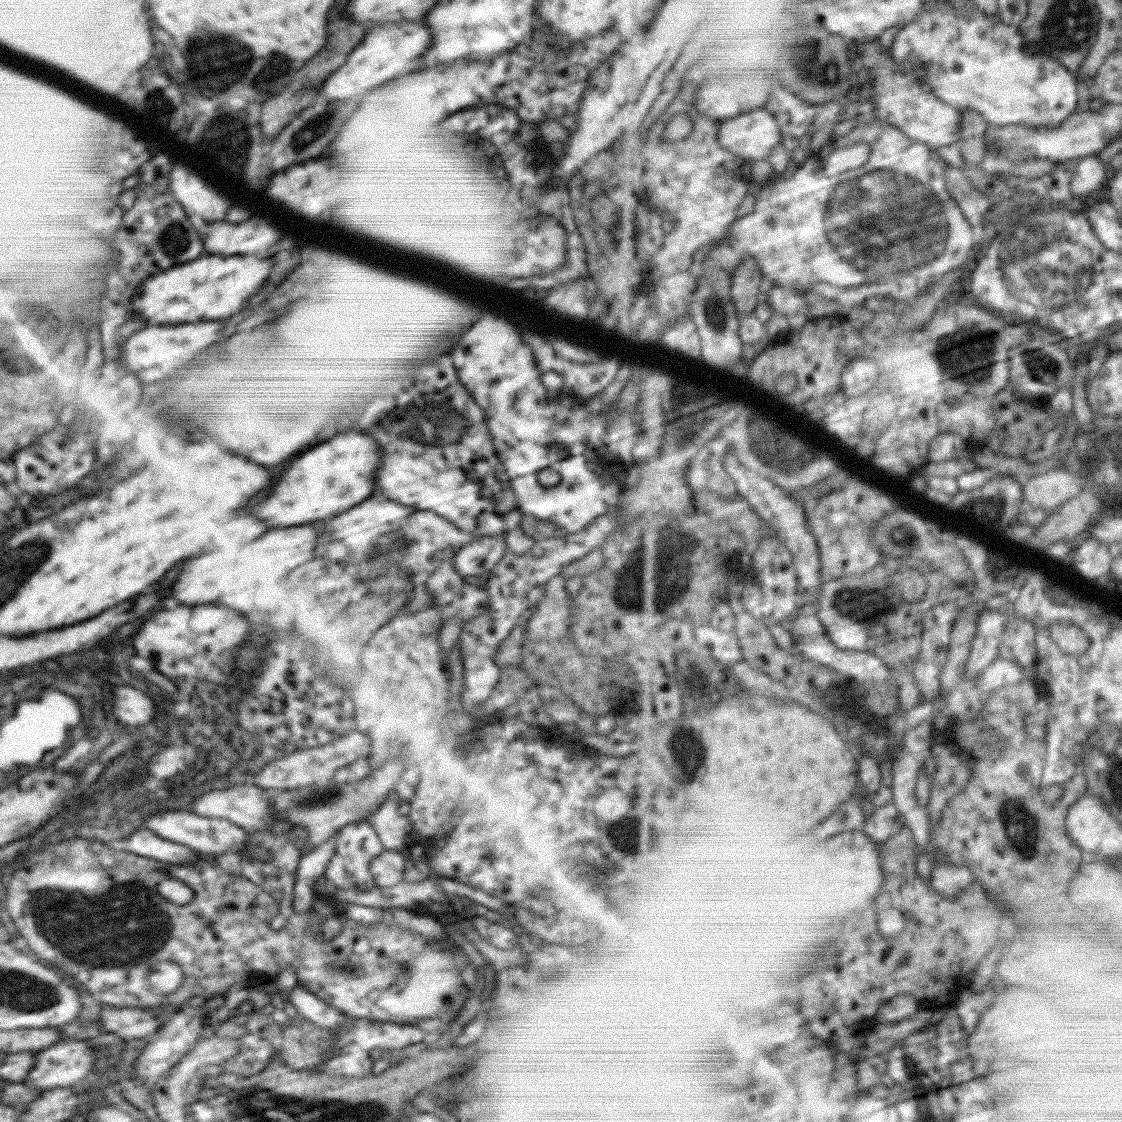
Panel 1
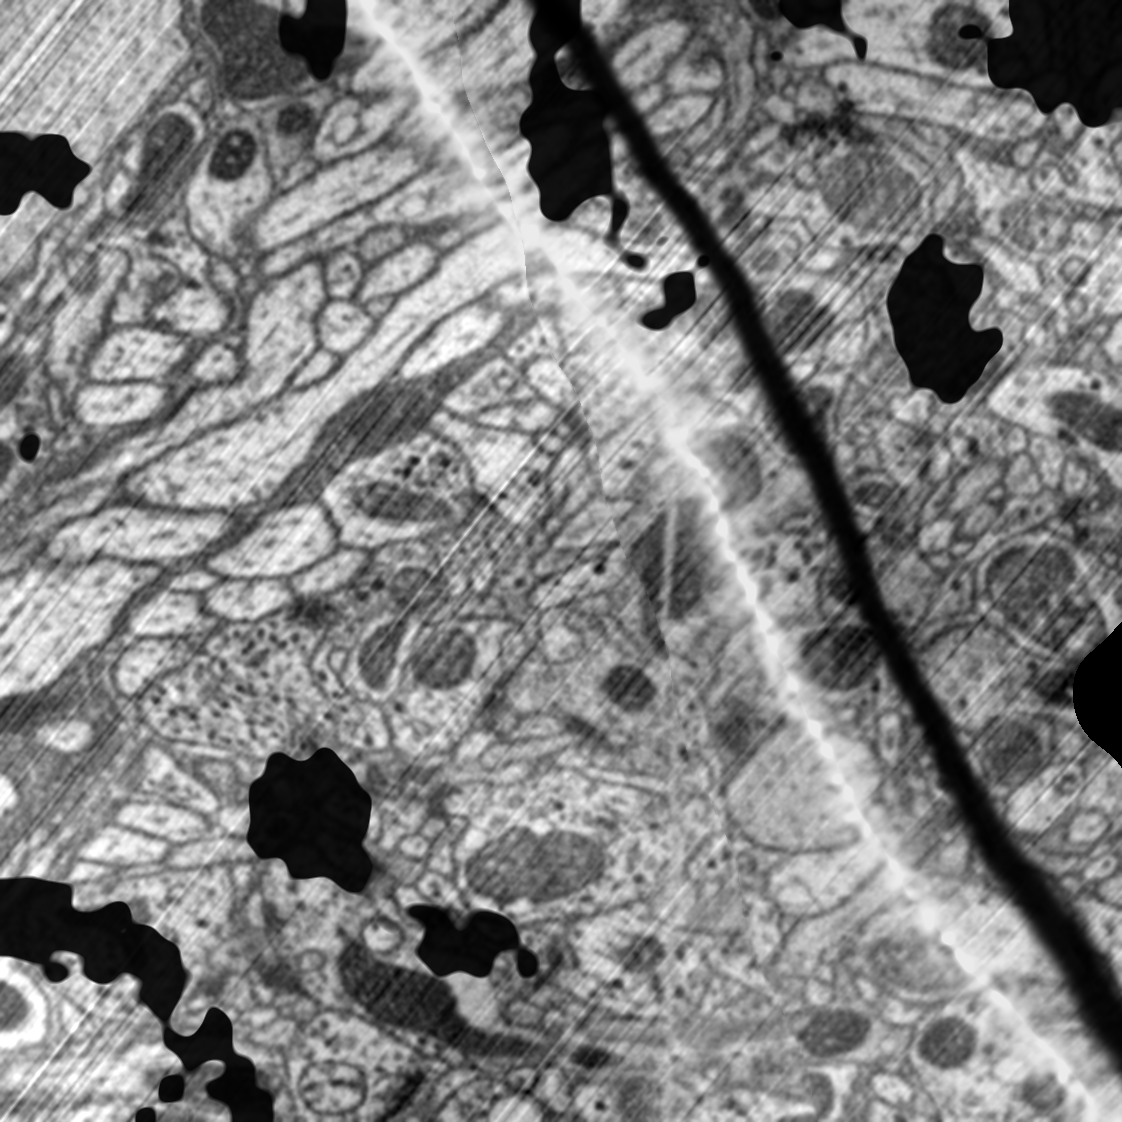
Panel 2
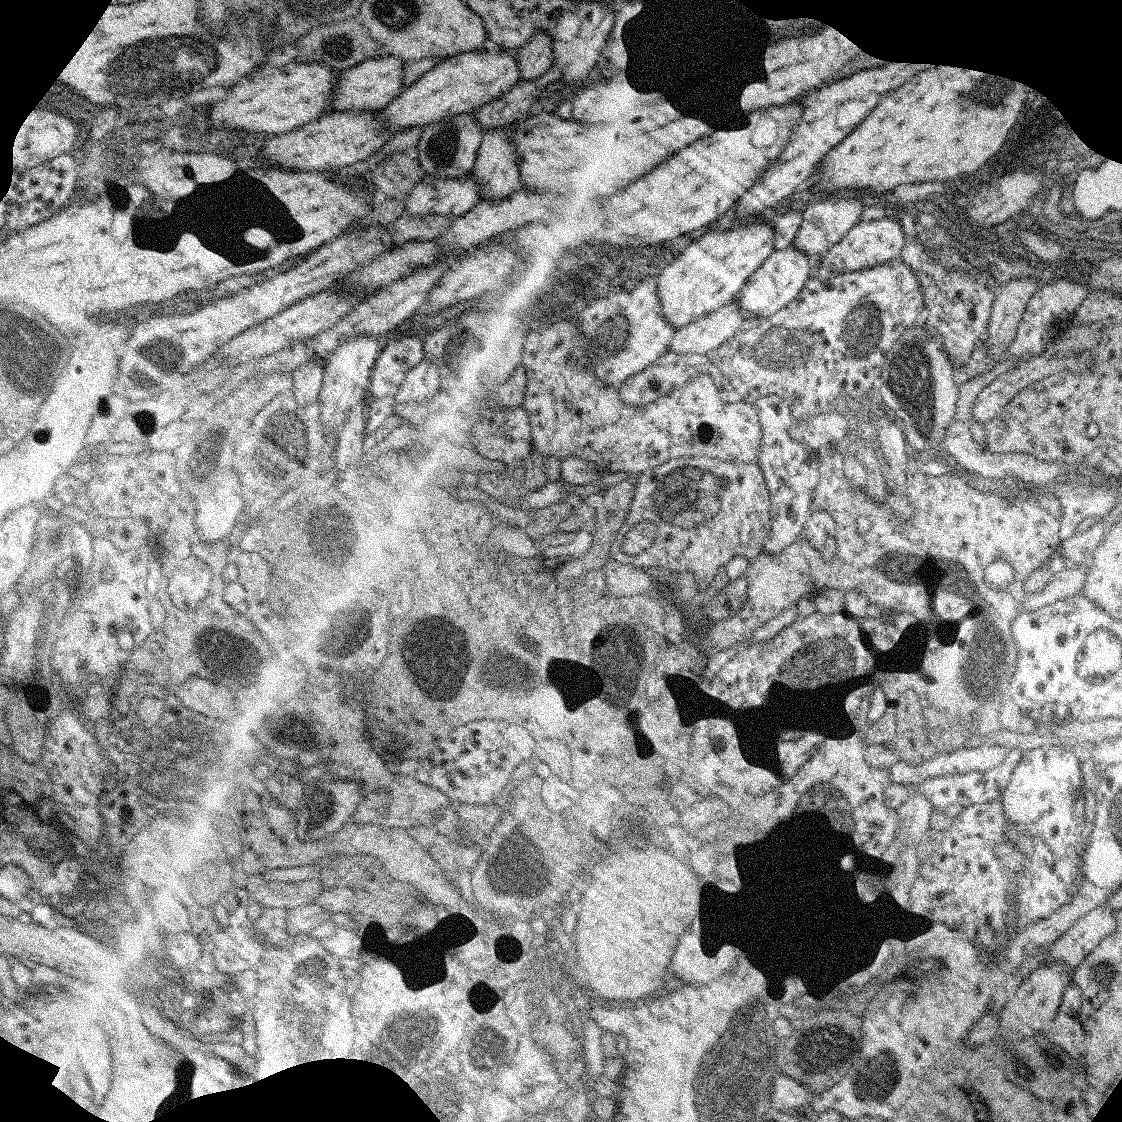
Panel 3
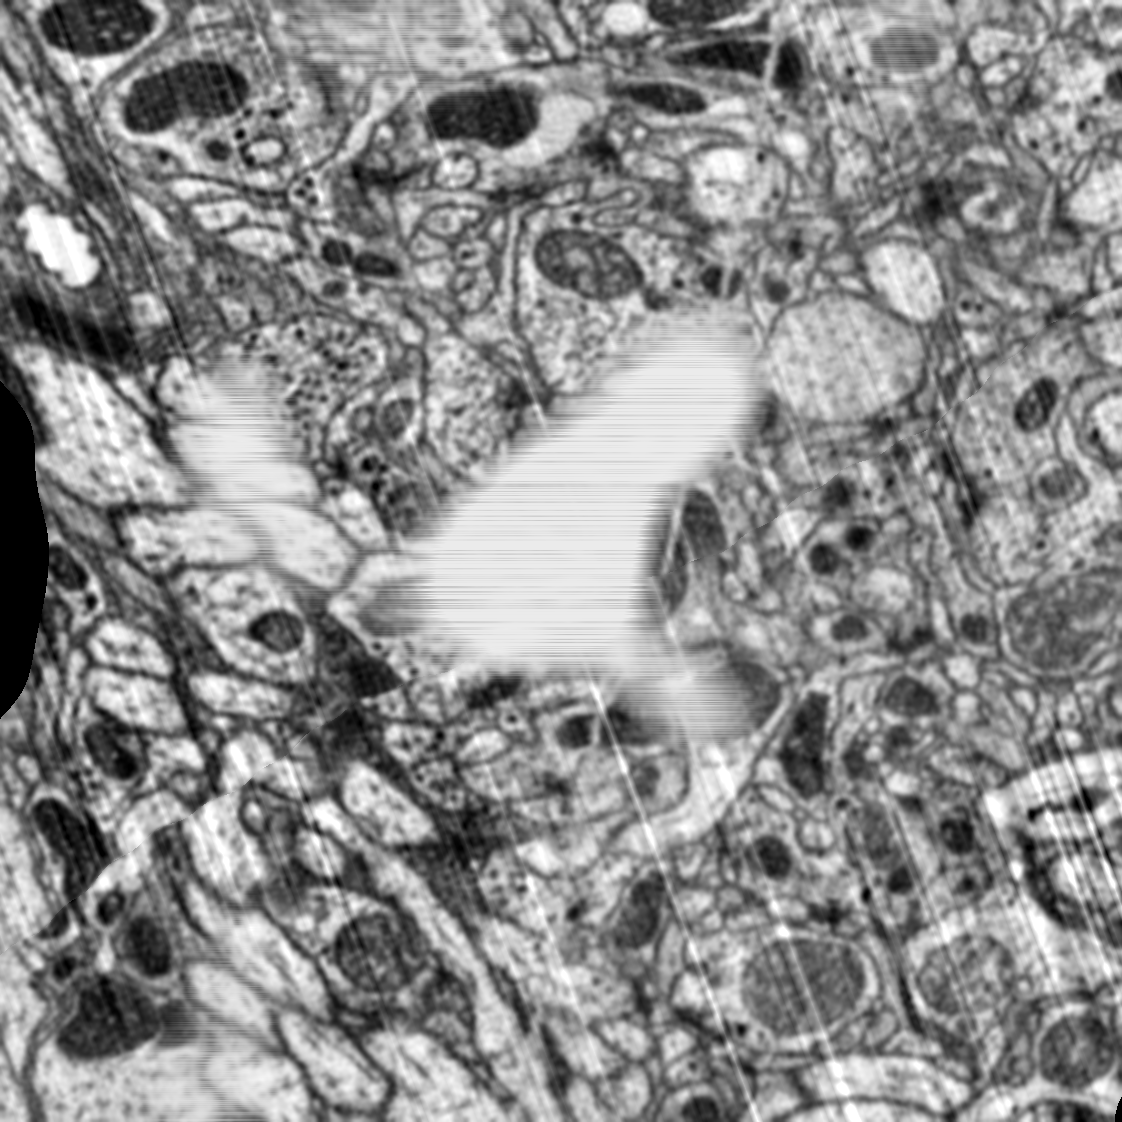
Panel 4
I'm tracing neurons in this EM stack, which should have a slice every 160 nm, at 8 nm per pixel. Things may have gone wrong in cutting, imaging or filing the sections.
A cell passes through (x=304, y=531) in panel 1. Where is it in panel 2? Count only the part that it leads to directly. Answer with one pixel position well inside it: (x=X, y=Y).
(x=232, y=600)

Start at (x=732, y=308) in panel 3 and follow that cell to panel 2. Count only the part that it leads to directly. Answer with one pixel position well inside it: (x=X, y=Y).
(x=311, y=585)

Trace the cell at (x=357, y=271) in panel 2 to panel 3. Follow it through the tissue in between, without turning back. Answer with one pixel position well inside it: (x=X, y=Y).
(x=449, y=150)

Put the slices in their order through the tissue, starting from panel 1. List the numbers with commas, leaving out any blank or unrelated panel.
1, 4, 2, 3

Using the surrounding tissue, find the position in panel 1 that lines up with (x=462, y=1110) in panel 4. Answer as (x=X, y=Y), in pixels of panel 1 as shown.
(x=577, y=32)

